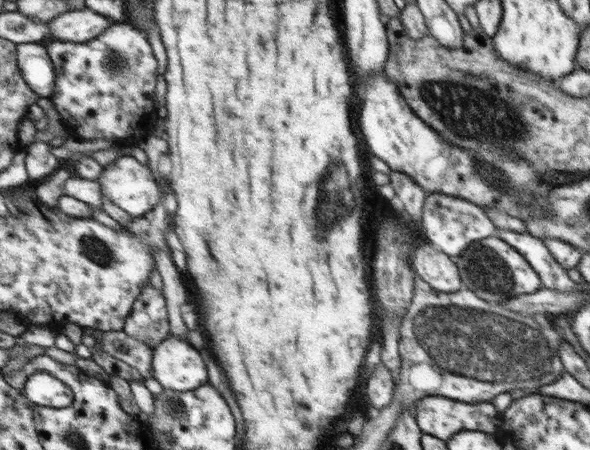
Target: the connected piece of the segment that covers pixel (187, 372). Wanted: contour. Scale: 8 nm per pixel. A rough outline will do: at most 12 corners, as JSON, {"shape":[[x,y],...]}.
{"shape":[[170,335],[152,350],[152,377],[165,389],[208,384],[203,355]]}

